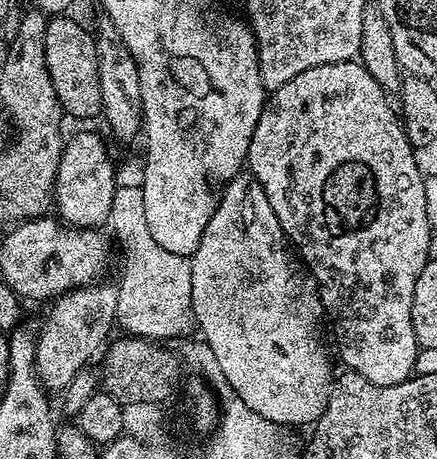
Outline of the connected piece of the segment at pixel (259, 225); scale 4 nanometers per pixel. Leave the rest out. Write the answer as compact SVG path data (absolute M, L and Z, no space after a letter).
M254 176L232 178L223 187L215 203L213 216L209 220L209 224L205 224L201 244L197 244L195 253L190 257L190 262L192 266L192 310L195 313L195 325L202 339L208 342L210 348L213 348L213 353L217 356L218 363L221 364L221 371L224 372L225 379L232 385L233 394L266 420L279 422L290 428L310 427L321 416L333 381L331 358L327 355L327 346L323 343L323 330L319 327L319 321L324 321L325 318L323 301L319 299L319 288L315 285L315 279L293 253L287 235L284 234L281 224L273 212L273 204L269 204L261 184Z

